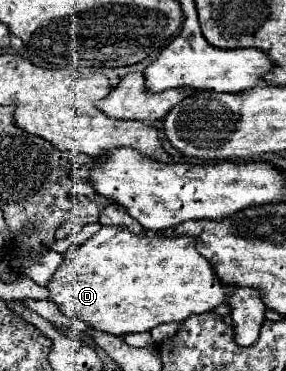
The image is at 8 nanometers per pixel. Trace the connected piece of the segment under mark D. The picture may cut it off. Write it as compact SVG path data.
M109 225L89 237L85 243L73 245L63 257L65 263L47 285L51 291L51 301L55 301L69 317L85 321L93 329L107 331L111 335L151 331L163 323L183 323L191 315L207 313L217 305L227 303L231 291L235 289L225 285L215 271L211 271L211 263L197 253L195 239L191 239L191 235L167 237L161 231L145 231L143 235L135 235L125 225Z

